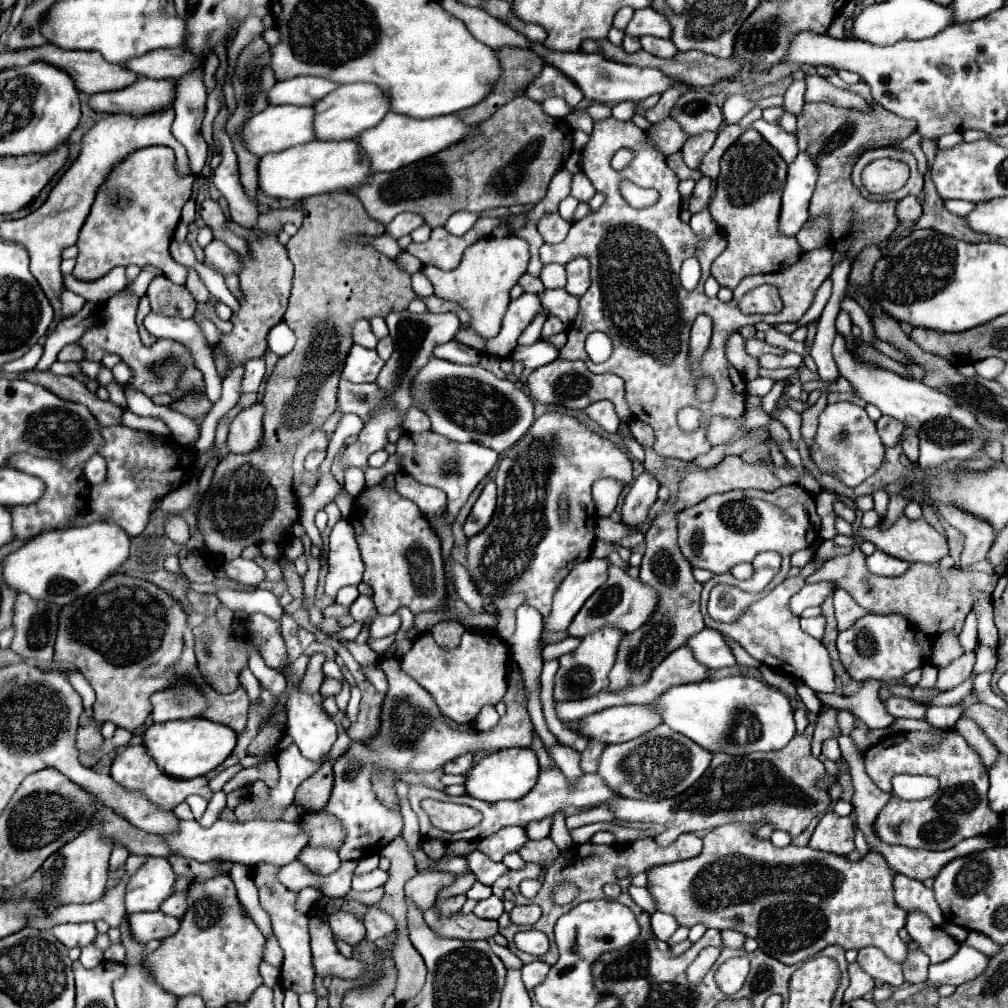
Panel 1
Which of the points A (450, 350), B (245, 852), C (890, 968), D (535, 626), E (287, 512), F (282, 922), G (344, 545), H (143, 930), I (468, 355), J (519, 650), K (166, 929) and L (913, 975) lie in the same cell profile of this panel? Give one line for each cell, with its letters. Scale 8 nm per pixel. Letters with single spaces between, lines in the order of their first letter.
A I
B
C
D J
E
F
G
H K
L

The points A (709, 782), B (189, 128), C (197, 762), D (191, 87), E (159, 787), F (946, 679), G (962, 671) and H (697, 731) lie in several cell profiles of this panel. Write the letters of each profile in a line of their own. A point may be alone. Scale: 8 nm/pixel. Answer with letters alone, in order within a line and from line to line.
A
B D
C
E
F G
H

